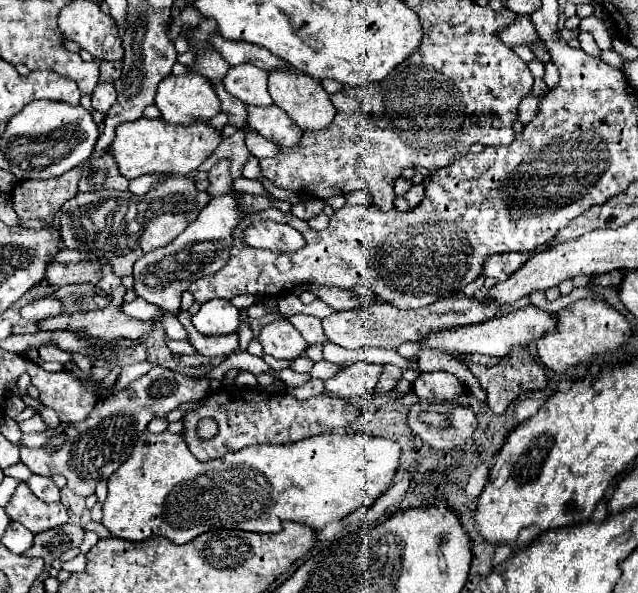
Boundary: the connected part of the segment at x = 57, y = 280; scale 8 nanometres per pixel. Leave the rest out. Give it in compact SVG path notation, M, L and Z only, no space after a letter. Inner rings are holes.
M77 262L77 264L51 264L47 268L47 284L59 288L65 284L91 284L99 286L103 278L101 262Z

